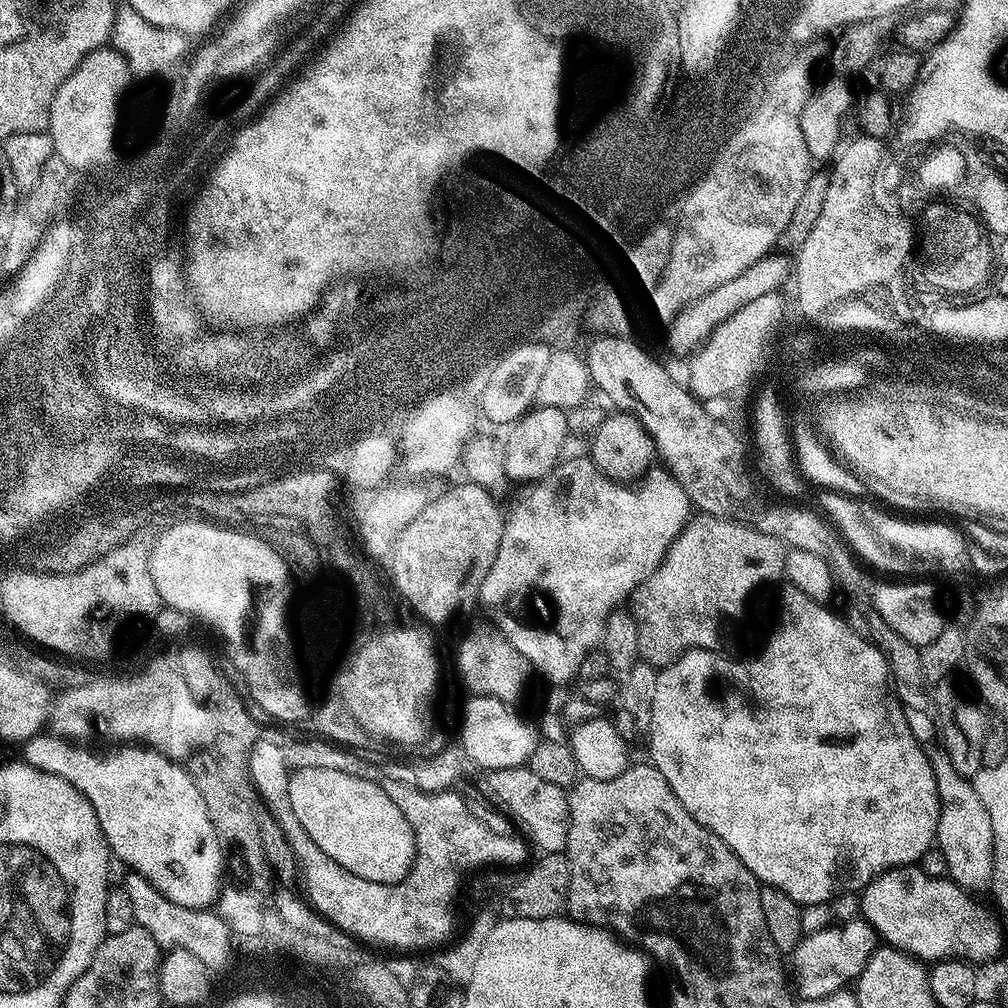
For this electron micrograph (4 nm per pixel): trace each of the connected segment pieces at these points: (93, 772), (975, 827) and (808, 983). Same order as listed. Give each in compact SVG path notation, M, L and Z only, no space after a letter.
M39 734L31 737L27 741L28 744L24 748L23 759L32 767L42 770L43 772L52 772L56 776L62 777L66 782L70 782L70 786L74 786L82 793L90 802L90 806L94 806L94 814L98 814L98 822L102 826L104 836L108 840L108 846L113 857L116 856L133 872L140 873L152 883L154 887L166 898L170 898L170 902L178 902L178 906L190 906L191 908L208 908L217 903L218 897L222 891L222 883L220 879L224 876L224 852L220 849L222 845L222 837L217 832L216 827L212 824L210 814L207 812L204 796L198 792L197 781L188 777L188 772L177 761L169 760L153 747L144 746L128 746L132 748L116 748L113 752L91 752L88 748L79 748L79 743L73 742L68 738L61 738L56 734Z
M948 762L937 763L934 766L935 785L938 786L940 798L940 817L938 818L938 830L936 831L936 844L938 850L946 858L948 867L946 876L952 883L957 884L969 894L977 894L983 890L991 889L994 878L994 830L990 826L990 814L978 798L975 785L962 775L955 772L955 768Z
M863 918L848 920L841 928L836 927L829 926L805 935L792 953L801 999L824 999L834 994L838 991L836 979L855 981L878 947L876 931Z

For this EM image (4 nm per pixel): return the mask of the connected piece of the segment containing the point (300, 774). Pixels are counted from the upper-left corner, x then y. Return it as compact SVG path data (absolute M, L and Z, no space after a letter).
M300 768L288 777L288 793L290 806L294 808L298 822L306 828L310 838L327 856L334 858L334 862L358 874L358 878L366 878L375 884L399 884L412 869L412 860L416 856L416 839L410 822L406 822L402 810L390 802L386 790L382 790L375 779L363 780L354 774L342 774L342 770Z

